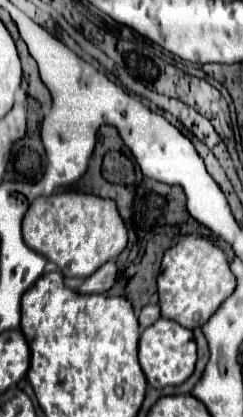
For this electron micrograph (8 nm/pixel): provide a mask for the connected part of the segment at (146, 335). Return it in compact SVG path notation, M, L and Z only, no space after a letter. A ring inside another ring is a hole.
M159 318L155 324L143 330L139 338L139 364L151 388L183 384L193 374L195 362L197 362L197 346L191 330L167 318Z

